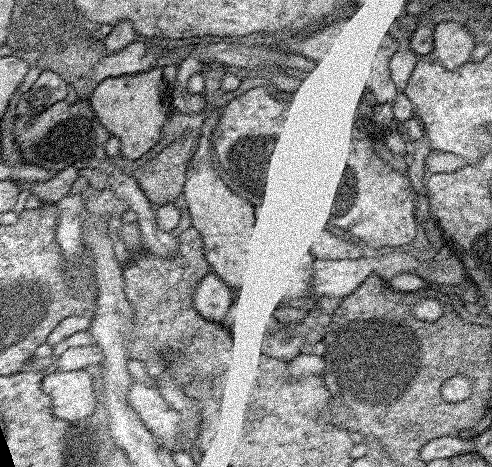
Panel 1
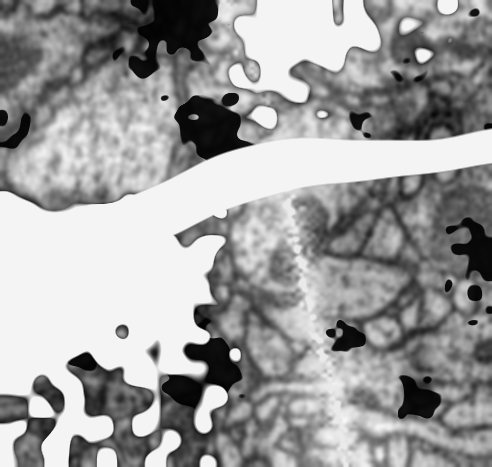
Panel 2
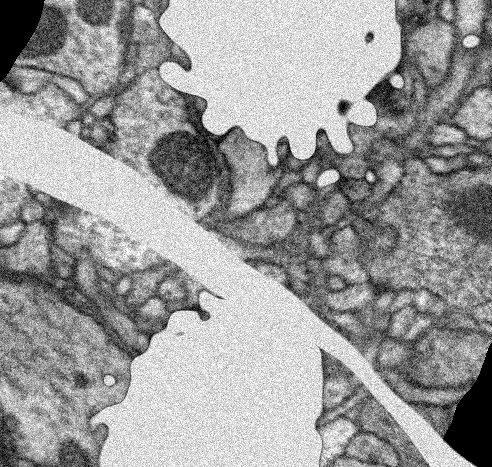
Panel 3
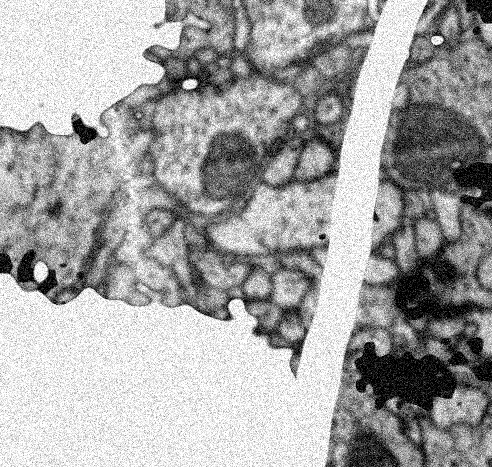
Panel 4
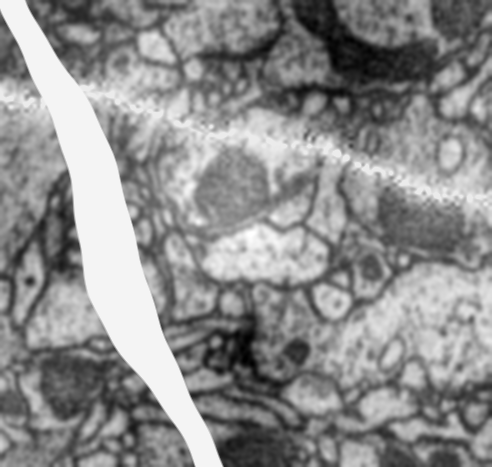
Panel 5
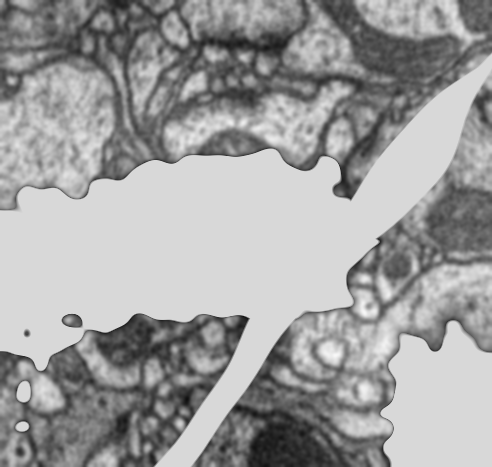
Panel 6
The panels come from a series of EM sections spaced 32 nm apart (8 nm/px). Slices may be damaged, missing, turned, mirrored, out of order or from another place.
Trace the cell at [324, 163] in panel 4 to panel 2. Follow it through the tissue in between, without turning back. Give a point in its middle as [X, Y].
[387, 238]

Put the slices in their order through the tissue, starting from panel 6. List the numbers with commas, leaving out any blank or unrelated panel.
6, 5, 1, 2, 3, 4

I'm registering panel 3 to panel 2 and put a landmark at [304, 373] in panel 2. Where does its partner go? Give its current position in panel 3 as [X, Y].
[302, 201]

